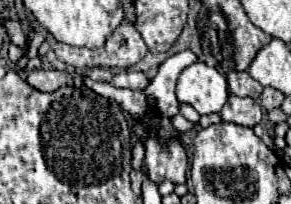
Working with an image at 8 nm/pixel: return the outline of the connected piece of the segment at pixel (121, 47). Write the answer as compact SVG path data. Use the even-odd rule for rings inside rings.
M122 22L102 48L74 48L60 42L52 42L56 56L74 68L128 68L144 58L148 52L140 32L132 22Z

